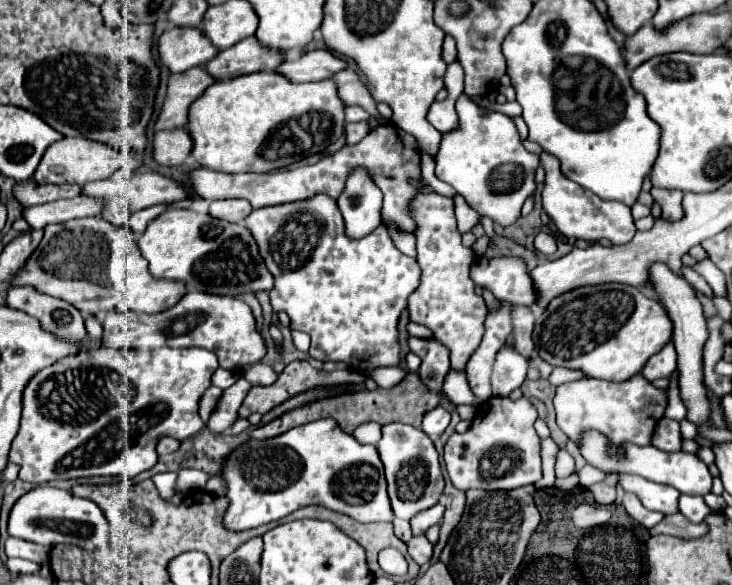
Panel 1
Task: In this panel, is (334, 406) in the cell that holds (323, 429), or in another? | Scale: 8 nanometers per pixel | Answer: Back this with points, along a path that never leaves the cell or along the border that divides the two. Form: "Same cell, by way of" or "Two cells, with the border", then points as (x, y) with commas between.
Two cells, with the border (252, 438), (265, 440), (278, 437), (290, 431), (293, 427), (324, 418), (334, 419), (343, 431), (353, 434)

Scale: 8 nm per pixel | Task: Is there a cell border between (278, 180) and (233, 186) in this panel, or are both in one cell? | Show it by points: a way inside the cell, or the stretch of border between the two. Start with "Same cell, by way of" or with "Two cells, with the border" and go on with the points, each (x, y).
Same cell, by way of (255, 189)

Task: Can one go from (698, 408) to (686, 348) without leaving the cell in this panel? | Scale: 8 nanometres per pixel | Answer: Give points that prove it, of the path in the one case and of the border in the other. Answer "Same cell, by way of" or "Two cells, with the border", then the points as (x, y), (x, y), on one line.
Same cell, by way of (689, 378)

